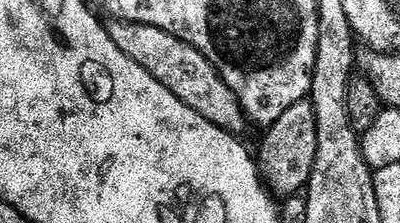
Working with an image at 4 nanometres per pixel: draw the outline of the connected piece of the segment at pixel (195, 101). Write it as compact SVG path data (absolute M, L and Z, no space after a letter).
M113 20L111 24L108 29L110 39L114 39L114 43L118 43L120 50L130 55L134 63L150 71L150 75L154 75L158 83L162 83L170 92L178 95L178 99L182 99L186 107L198 111L202 119L210 119L214 127L231 133L234 137L245 136L244 132L250 128L250 122L242 103L234 95L234 91L230 91L230 87L220 77L220 73L209 63L206 55L200 53L199 49L193 45L187 45L185 41L166 31L149 25L133 25L130 21L118 20Z

